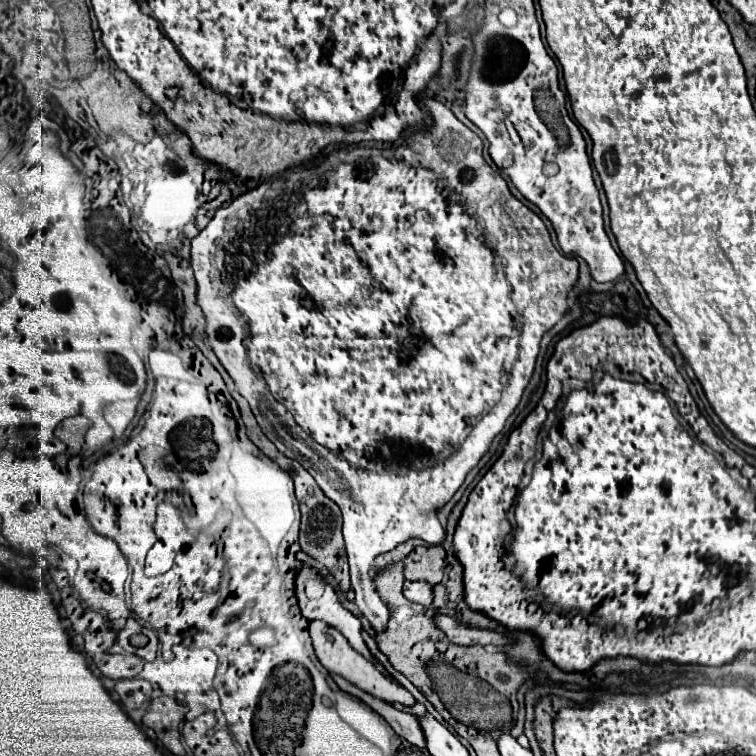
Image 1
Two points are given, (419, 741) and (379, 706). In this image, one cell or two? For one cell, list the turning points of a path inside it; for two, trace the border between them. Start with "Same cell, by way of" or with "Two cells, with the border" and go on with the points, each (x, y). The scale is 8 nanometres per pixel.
Same cell, by way of (411, 727)

